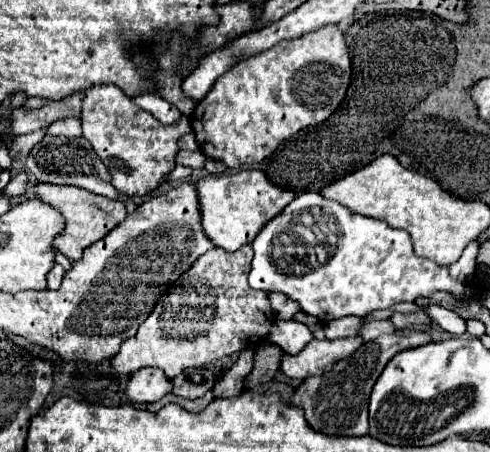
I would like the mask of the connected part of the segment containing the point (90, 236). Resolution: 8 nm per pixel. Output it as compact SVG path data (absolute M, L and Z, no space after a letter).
M35 183L33 189L35 189L35 195L39 201L49 203L53 209L63 213L65 227L63 227L61 235L57 235L57 239L53 239L53 245L57 251L61 251L67 259L73 259L73 261L81 257L85 247L99 241L101 237L105 237L113 227L117 227L127 217L125 205L121 201L111 201L111 199L105 199L103 195L95 195L95 193L89 193L89 191L73 187L73 185Z

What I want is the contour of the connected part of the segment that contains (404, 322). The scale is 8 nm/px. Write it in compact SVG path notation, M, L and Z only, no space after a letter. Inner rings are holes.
M393 313L391 323L397 329L405 329L409 325L419 325L419 323L429 323L429 317L425 313Z

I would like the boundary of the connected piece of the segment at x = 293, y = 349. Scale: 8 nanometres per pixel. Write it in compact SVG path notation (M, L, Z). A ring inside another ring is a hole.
M275 321L269 333L269 341L279 345L285 353L297 355L313 339L313 333L307 325L299 321Z

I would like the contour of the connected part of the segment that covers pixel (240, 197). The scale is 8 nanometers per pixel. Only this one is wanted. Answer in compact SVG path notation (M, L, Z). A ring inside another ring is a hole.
M239 171L231 175L207 175L195 181L201 227L215 247L225 251L237 251L241 245L251 243L257 231L273 219L285 205L293 201L291 191L281 191L261 171Z

